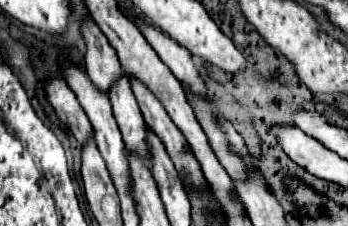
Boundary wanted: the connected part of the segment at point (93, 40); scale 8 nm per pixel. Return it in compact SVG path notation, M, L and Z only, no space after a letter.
M91 18L81 20L81 34L85 40L87 74L103 92L107 92L111 82L123 74L115 48Z

